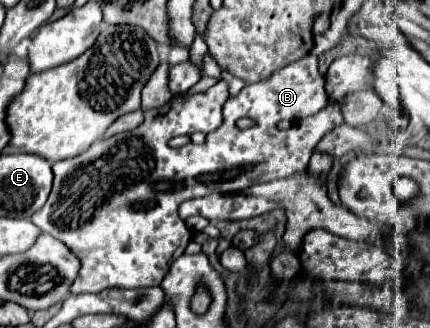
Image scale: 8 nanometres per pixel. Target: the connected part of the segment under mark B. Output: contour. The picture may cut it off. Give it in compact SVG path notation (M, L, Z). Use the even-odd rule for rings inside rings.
M310 53L287 67L283 67L281 71L273 73L273 77L267 77L259 83L245 85L239 97L229 97L227 81L221 79L217 85L213 85L205 93L173 95L163 107L145 111L143 123L135 127L133 131L117 133L107 139L97 139L85 153L53 163L53 175L55 175L53 191L47 203L37 213L33 213L31 221L43 233L49 233L51 237L65 243L73 251L73 255L79 259L81 269L69 293L99 293L107 287L139 289L139 287L159 285L161 275L167 273L169 265L177 257L181 257L187 243L191 241L191 231L187 229L185 221L177 215L179 205L187 199L203 197L215 191L217 193L237 193L237 191L247 189L255 181L263 183L263 181L283 179L297 171L305 171L309 165L311 148L321 141L321 137L327 131L343 123L340 105L335 101L341 101L343 95L351 91L371 89L371 73L369 73L371 61L373 59L361 57L361 55L339 57L331 63L324 78L318 70L318 57ZM241 117L253 119L254 126L251 129L239 129L235 123ZM279 119L287 119L287 121L301 119L301 121L299 125L293 125L291 129L281 131L275 127ZM197 131L203 131L203 133L211 131L203 145L185 145L181 149L169 147L171 137L191 135Z

